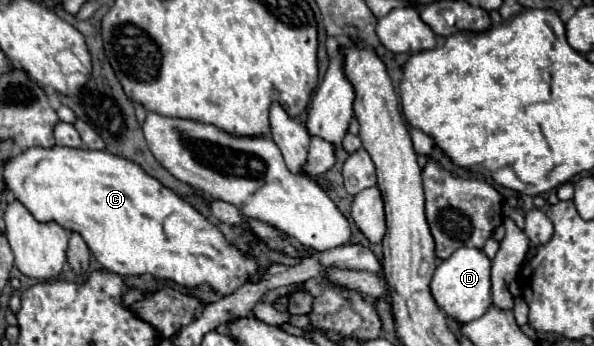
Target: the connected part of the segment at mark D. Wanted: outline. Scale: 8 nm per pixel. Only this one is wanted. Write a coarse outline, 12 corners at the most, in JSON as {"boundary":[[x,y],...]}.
{"boundary":[[458,248],[430,282],[450,318],[480,318],[492,304],[490,258]]}

